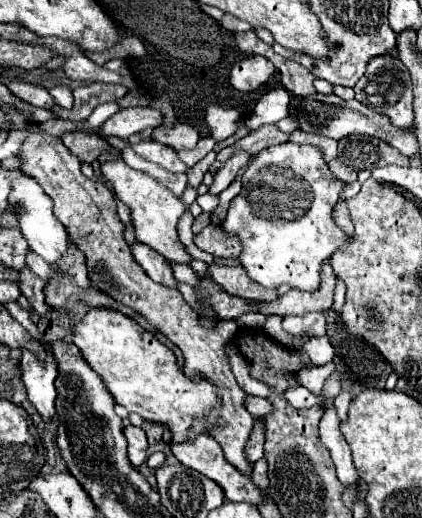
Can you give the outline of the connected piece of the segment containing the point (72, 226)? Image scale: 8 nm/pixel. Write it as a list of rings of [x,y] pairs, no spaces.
[[[29,134],[27,142],[19,150],[19,156],[23,158],[21,170],[25,170],[31,178],[39,182],[39,186],[45,190],[45,194],[55,204],[55,216],[61,220],[61,224],[67,228],[73,244],[85,254],[87,270],[91,282],[101,288],[107,296],[113,300],[133,308],[135,312],[143,314],[147,322],[151,322],[157,330],[161,330],[173,344],[177,344],[187,360],[185,374],[191,376],[195,372],[201,372],[209,380],[213,380],[219,386],[223,408],[221,418],[225,420],[223,428],[211,430],[211,436],[219,442],[223,448],[225,458],[241,470],[247,478],[253,480],[253,462],[247,460],[245,446],[249,442],[251,430],[253,430],[253,416],[245,408],[245,392],[237,384],[231,366],[229,356],[225,352],[225,344],[235,336],[237,322],[235,320],[223,320],[217,328],[203,328],[199,324],[199,314],[183,300],[181,292],[175,288],[167,288],[161,284],[155,284],[141,266],[137,266],[137,260],[133,258],[129,244],[123,238],[125,226],[115,214],[115,198],[111,190],[95,182],[81,172],[81,160],[75,154],[69,154],[65,146],[61,144],[61,138],[49,138],[39,134]]]

